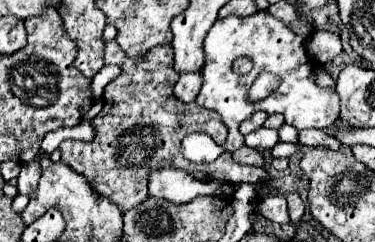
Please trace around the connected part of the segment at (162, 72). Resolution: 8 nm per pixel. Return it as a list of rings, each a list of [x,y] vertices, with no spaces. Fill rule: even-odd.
[[[110,40],[104,46],[104,64],[118,64],[120,76],[116,76],[106,88],[104,88],[104,104],[100,114],[92,120],[94,138],[90,142],[84,140],[64,140],[60,144],[62,150],[62,162],[70,166],[72,170],[80,172],[92,188],[100,194],[110,198],[116,206],[122,210],[130,210],[146,200],[148,196],[148,176],[154,170],[162,168],[180,168],[192,174],[194,178],[200,178],[202,182],[212,180],[224,180],[224,182],[260,182],[268,180],[268,172],[258,166],[242,166],[232,160],[232,154],[222,154],[212,164],[190,164],[180,154],[180,142],[188,132],[208,132],[214,136],[214,140],[224,146],[226,144],[226,126],[222,124],[220,116],[212,110],[200,108],[194,102],[184,104],[178,100],[172,92],[178,72],[174,70],[174,54],[172,46],[156,46],[146,54],[146,58],[140,62],[132,62],[120,46]],[[154,116],[172,116],[170,124],[158,124],[154,122]]]

